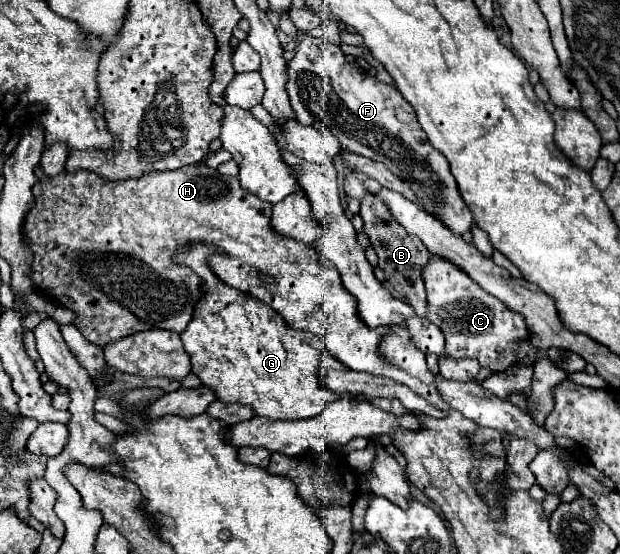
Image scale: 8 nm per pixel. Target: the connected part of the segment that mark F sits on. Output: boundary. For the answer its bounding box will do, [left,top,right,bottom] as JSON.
[288,35,474,237]

